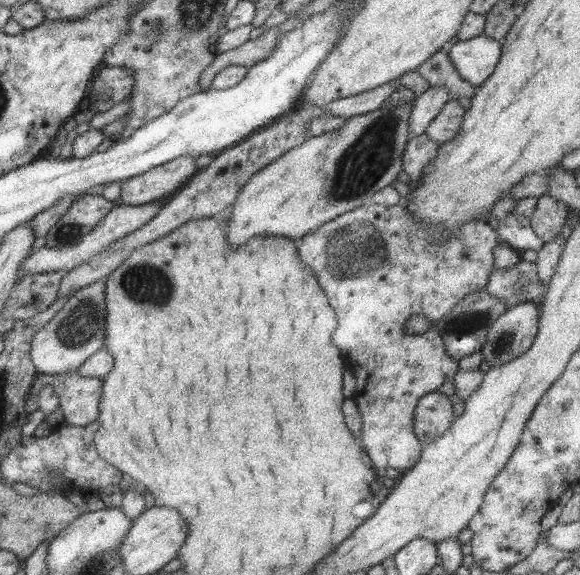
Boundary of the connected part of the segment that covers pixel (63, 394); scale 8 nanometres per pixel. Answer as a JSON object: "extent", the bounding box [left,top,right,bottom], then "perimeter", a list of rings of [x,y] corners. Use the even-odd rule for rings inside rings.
{"extent":[29,373,103,427],"perimeter":[[[39,373],[32,381],[29,395],[38,396],[45,385],[49,385],[59,399],[62,423],[83,427],[96,420],[103,389],[102,377]]]}

